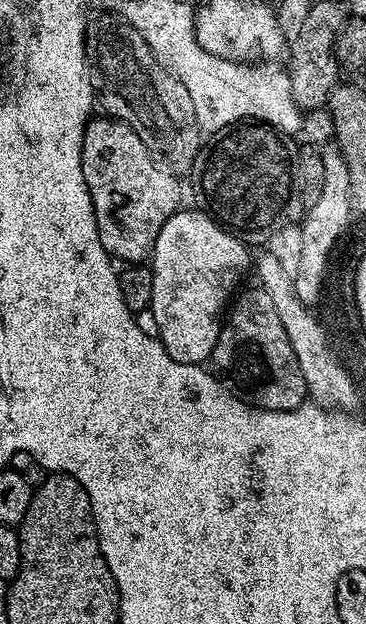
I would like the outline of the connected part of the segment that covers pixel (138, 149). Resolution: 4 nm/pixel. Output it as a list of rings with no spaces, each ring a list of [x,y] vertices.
[[[90,117],[89,123],[85,125],[81,167],[87,192],[91,192],[91,204],[95,208],[99,240],[103,240],[103,248],[118,263],[141,264],[152,259],[153,245],[163,224],[167,224],[169,217],[177,213],[182,205],[181,186],[177,183],[180,181],[178,175],[168,174],[163,168],[159,168],[159,164],[155,164],[155,160],[151,160],[151,152],[147,152],[143,140],[135,136],[129,125],[118,118],[97,117]]]

